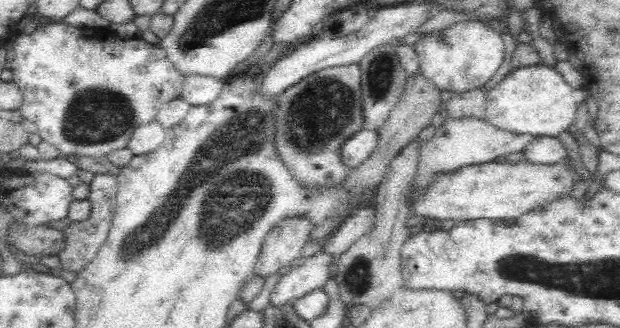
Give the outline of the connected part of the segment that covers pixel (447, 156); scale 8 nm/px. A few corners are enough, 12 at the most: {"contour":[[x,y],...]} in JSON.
{"contour":[[450,116],[421,142],[405,201],[412,215],[439,176],[522,151],[534,137]]}

